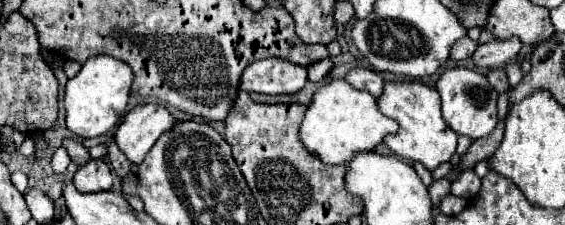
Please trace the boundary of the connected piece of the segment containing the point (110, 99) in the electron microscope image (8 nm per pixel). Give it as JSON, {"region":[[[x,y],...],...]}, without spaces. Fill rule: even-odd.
{"region":[[[112,56],[90,58],[82,70],[68,80],[64,90],[64,108],[66,108],[66,128],[80,138],[96,138],[114,128],[126,110],[128,96],[132,86],[132,70],[126,62]]]}

